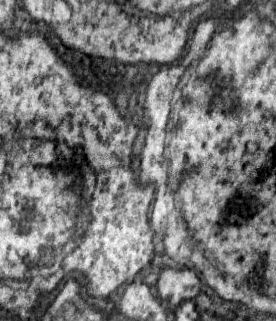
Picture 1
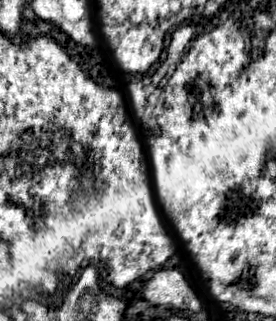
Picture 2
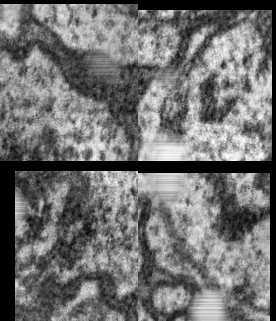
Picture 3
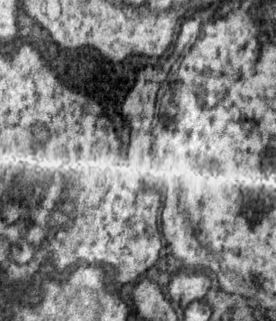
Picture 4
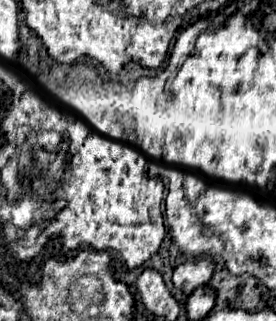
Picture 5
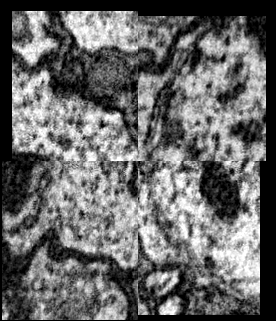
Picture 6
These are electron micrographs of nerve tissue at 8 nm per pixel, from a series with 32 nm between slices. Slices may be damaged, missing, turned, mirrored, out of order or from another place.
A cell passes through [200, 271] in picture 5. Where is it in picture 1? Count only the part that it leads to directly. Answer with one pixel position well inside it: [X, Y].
[175, 285]

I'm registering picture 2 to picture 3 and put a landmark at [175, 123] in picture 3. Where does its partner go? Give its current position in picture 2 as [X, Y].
[157, 124]

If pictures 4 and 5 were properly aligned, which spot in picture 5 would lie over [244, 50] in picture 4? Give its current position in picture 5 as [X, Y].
[241, 61]

